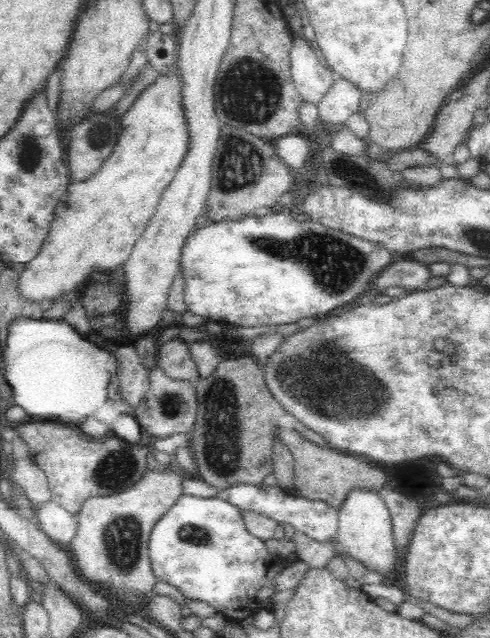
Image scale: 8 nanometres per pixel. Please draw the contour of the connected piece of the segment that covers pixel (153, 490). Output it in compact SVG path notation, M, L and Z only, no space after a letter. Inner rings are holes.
M168 465L168 469L161 472L160 470L146 470L144 476L122 492L111 494L106 497L90 497L82 504L80 512L76 514L76 534L70 540L70 553L74 559L76 570L83 578L87 578L95 586L108 586L114 596L126 606L124 611L133 611L138 616L143 616L154 622L152 618L143 614L144 604L148 594L154 592L154 586L158 581L150 564L150 555L148 542L152 526L156 524L170 510L172 504L182 496L182 482L188 479L186 475L174 466Z

